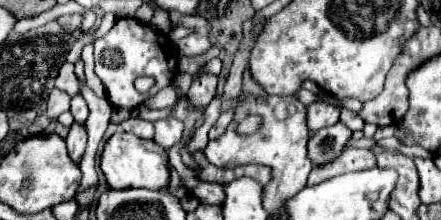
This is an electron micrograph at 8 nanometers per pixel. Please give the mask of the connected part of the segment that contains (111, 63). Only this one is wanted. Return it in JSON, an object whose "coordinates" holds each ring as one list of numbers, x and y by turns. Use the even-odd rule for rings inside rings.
{"coordinates":[[121,18,116,25,94,43,94,57,96,57,96,75,102,79,106,87,106,95,114,107,126,107,134,109,136,105,144,103,144,99,156,95,162,87,174,81,178,59,174,51,160,49,160,35,147,24,140,23,134,18],[138,75,150,75,156,79,154,87,140,95,134,89,134,79]]}

